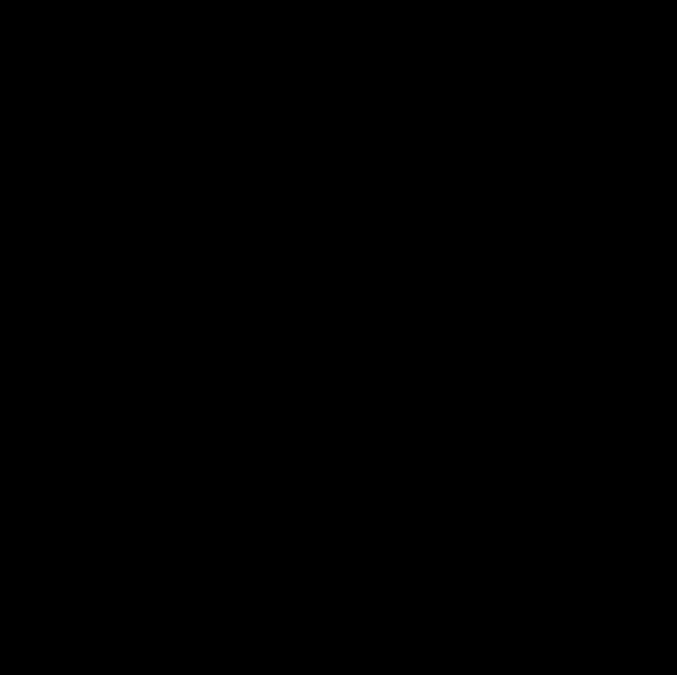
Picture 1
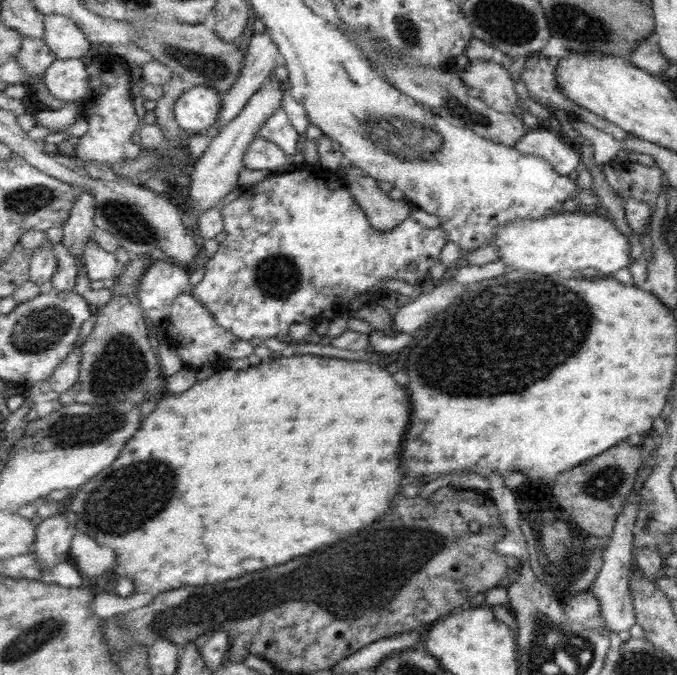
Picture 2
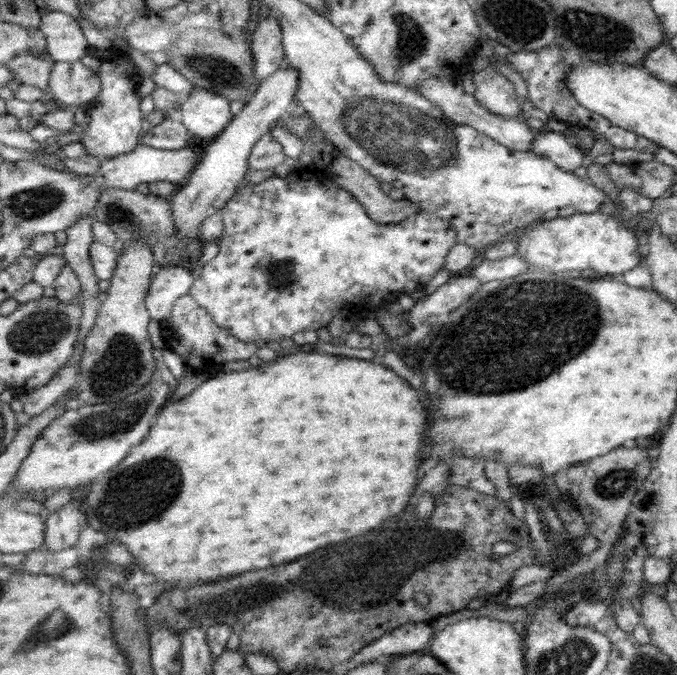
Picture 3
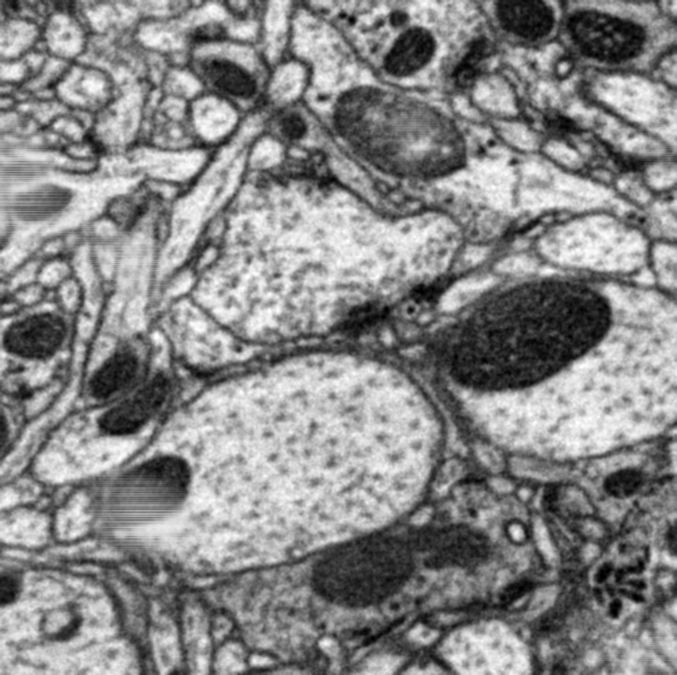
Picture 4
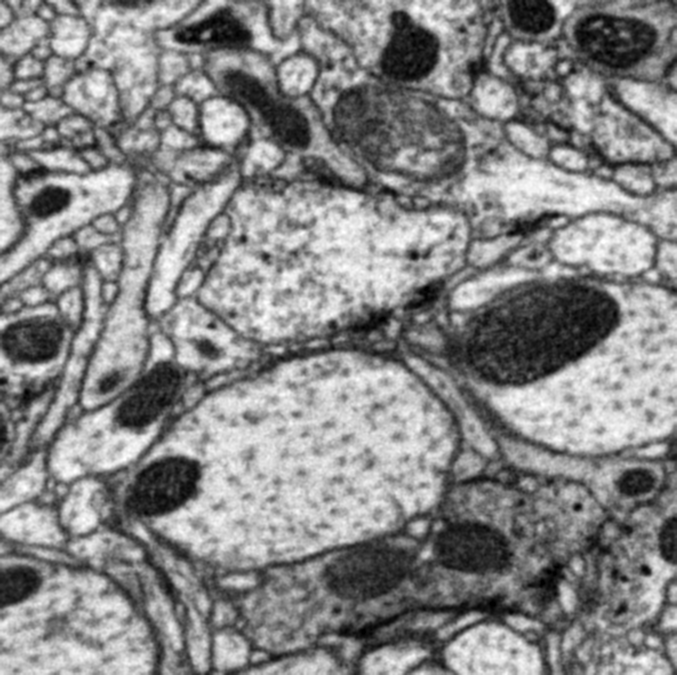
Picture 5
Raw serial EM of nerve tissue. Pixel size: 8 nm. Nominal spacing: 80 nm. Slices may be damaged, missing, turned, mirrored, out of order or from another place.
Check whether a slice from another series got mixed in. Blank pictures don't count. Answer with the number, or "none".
none

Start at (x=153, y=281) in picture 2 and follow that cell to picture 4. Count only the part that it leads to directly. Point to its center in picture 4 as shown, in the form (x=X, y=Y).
(x=182, y=286)

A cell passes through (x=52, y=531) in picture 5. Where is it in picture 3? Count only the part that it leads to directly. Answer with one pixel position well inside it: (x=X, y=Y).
(x=13, y=531)

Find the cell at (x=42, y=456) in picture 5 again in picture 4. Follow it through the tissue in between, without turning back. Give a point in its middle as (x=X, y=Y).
(x=26, y=490)

